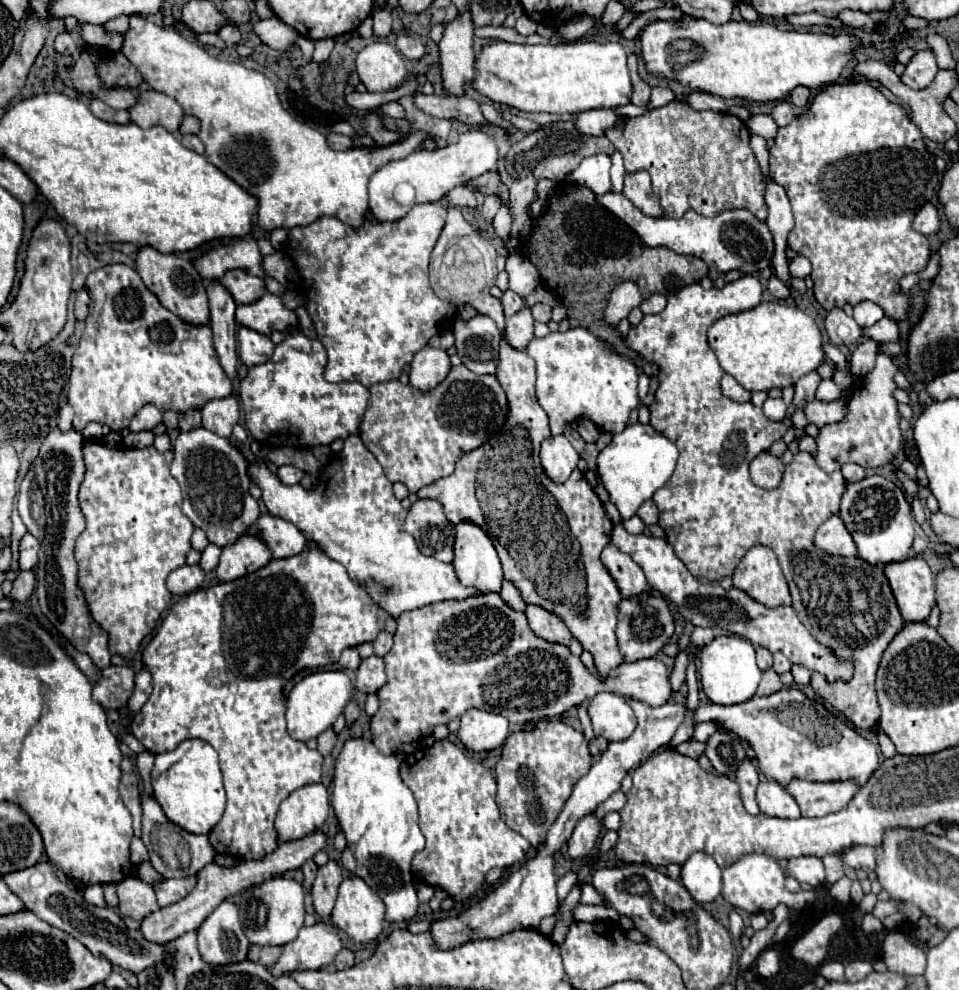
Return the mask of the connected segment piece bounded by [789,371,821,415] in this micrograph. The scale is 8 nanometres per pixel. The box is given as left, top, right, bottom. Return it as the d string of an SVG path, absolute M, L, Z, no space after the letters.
M811 371L809 375L803 375L797 383L795 383L795 397L793 397L793 403L789 407L789 415L793 413L795 407L803 407L807 401L815 399L815 391L817 391L817 385L819 385L821 377L817 375L817 371Z

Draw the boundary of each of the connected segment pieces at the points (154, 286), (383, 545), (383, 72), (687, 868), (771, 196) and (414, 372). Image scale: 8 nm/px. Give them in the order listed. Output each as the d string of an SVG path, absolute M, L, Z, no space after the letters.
M143 247L139 249L135 263L143 283L149 287L149 291L157 295L165 309L173 311L179 319L185 319L185 323L193 323L195 327L209 323L209 301L205 285L195 267L189 263L189 259L183 259L173 253L159 253L153 247Z
M349 435L345 439L345 447L339 453L341 459L335 459L335 473L331 473L329 479L321 481L313 489L305 489L299 483L297 485L281 483L279 477L273 471L269 471L267 463L261 457L253 455L251 449L245 445L239 445L239 447L241 447L241 453L245 455L245 461L249 467L249 479L263 491L263 503L267 505L269 513L273 517L293 523L307 537L307 541L317 543L317 547L321 547L321 551L325 551L325 555L329 555L329 559L341 563L347 569L349 577L355 583L361 583L361 587L365 587L365 591L369 593L373 603L377 603L377 607L383 609L389 617L399 619L401 613L409 611L409 609L419 609L419 607L425 607L425 605L431 605L437 601L467 599L471 595L477 595L475 589L463 587L459 583L459 579L453 571L453 565L441 563L439 559L419 553L413 535L403 531L407 511L395 499L395 495L391 491L391 481L385 477L383 467L377 463L373 453L363 445L359 435Z
M371 43L357 55L357 73L367 91L385 93L403 87L407 67L399 51L385 43Z
M693 853L683 863L679 879L697 903L709 903L721 893L721 869L707 853Z
M773 181L767 183L767 193L765 193L765 201L769 207L769 217L767 217L767 225L773 233L775 239L775 255L773 255L773 267L775 267L775 275L789 285L789 269L787 269L787 235L793 229L793 213L789 207L789 199L785 195L785 189Z
M427 345L421 351L417 351L415 359L411 361L409 385L419 391L431 391L445 379L449 371L451 371L451 359L447 351Z

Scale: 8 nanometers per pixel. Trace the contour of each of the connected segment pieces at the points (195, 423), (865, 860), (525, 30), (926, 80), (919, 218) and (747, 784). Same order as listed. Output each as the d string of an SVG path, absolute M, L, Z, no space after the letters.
M201 409L179 413L179 431L193 431L193 427L201 427Z
M849 847L849 851L841 851L841 861L853 869L863 869L865 873L875 869L875 849L873 847Z
M521 15L521 17L517 19L515 29L517 29L521 35L531 35L531 33L535 33L535 21L531 21L527 15Z
M917 51L913 59L907 63L901 81L911 89L925 89L935 79L939 67L935 55L931 51Z
M925 205L921 207L921 211L915 215L913 219L913 229L923 233L923 235L931 235L939 229L939 215L937 215L937 209L933 205Z
M745 759L741 763L741 767L737 769L735 773L737 777L737 783L741 787L741 799L743 799L743 805L745 809L751 813L751 815L761 815L759 807L757 807L757 801L755 801L755 787L759 783L759 773L757 769L751 765L749 759Z

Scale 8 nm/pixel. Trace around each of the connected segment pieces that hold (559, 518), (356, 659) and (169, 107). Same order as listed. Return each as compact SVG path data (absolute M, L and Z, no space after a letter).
M501 339L499 349L499 361L497 361L497 373L507 401L509 401L509 415L497 435L493 435L487 443L473 449L471 453L465 453L457 465L455 471L449 477L441 477L417 491L417 497L433 497L443 503L445 517L457 525L461 521L477 523L477 527L483 527L493 547L497 549L497 555L503 565L505 579L509 579L519 591L525 603L547 607L555 615L559 615L559 605L573 607L579 617L577 619L561 619L571 635L583 645L585 651L589 651L595 659L595 667L601 677L609 675L613 667L619 667L625 663L615 637L617 627L617 607L623 599L621 591L617 591L617 583L613 583L613 577L609 571L605 571L605 565L601 563L601 551L611 541L611 529L613 523L609 521L603 503L595 495L595 491L585 481L583 473L579 469L573 471L571 479L563 485L557 485L551 481L541 467L539 461L539 445L545 437L549 437L549 423L547 413L541 409L535 397L535 363L525 351L515 351L507 345L505 339Z
M355 647L343 651L343 655L341 655L341 667L343 667L343 669L355 671L355 669L359 667L359 663L361 663L361 657L359 657L359 653L357 653Z
M153 89L139 91L135 105L129 109L129 115L131 121L137 123L139 127L149 129L153 125L161 125L173 135L179 131L179 125L185 117L183 109L175 99Z

